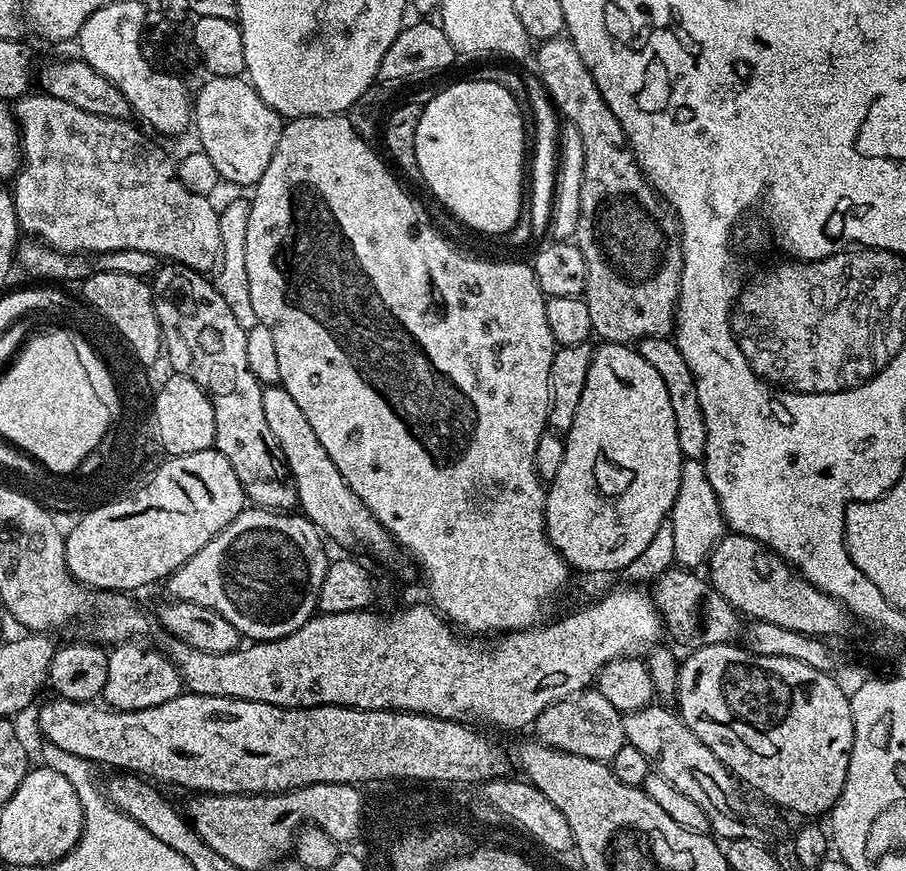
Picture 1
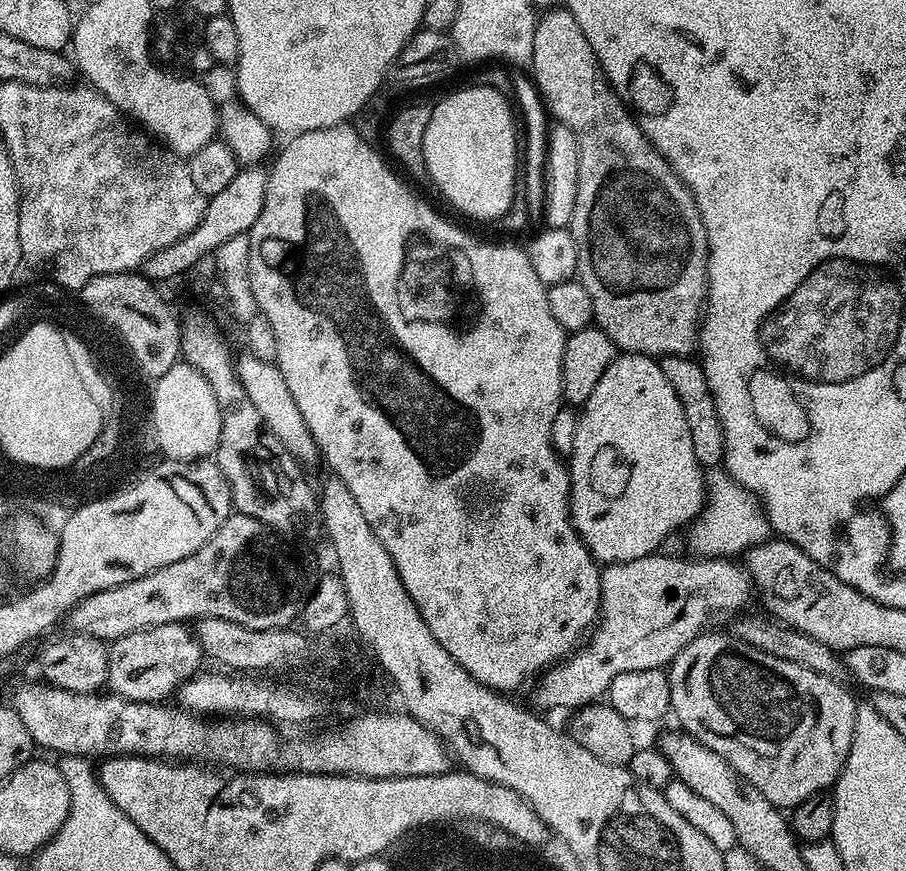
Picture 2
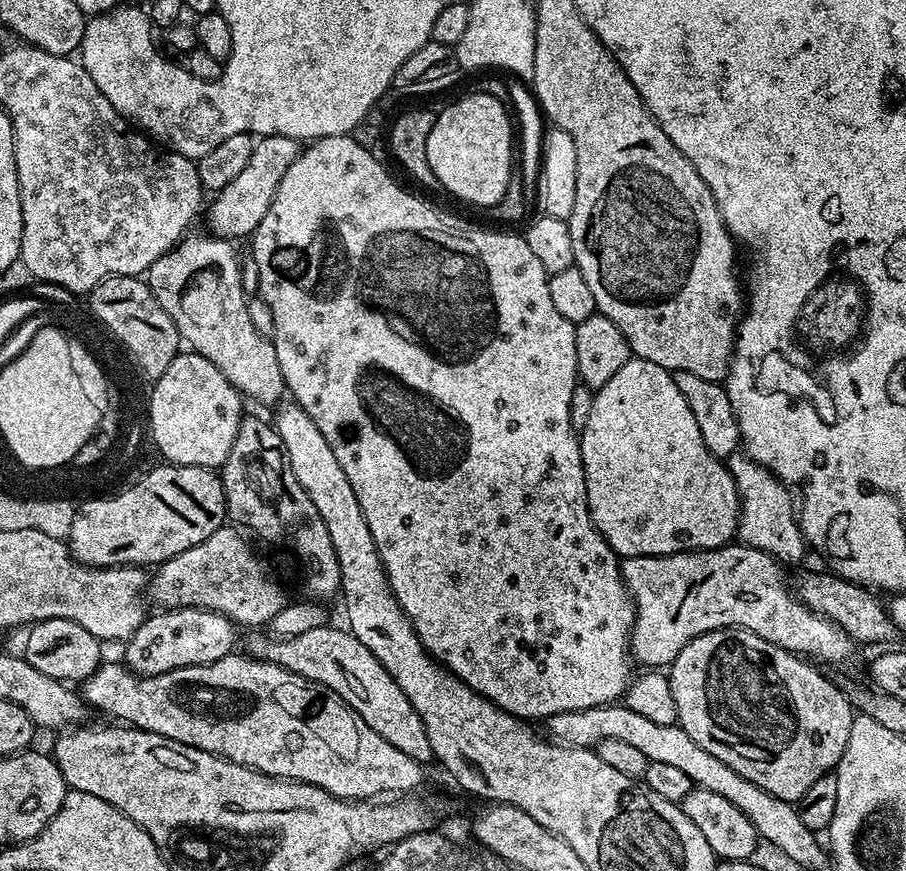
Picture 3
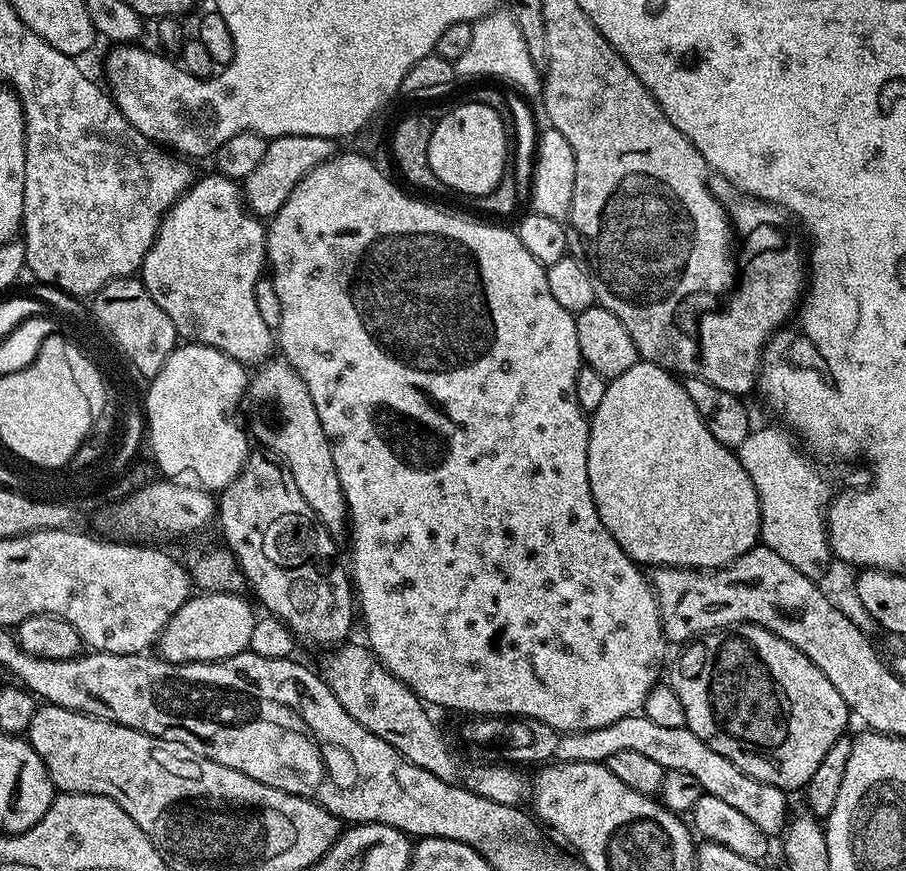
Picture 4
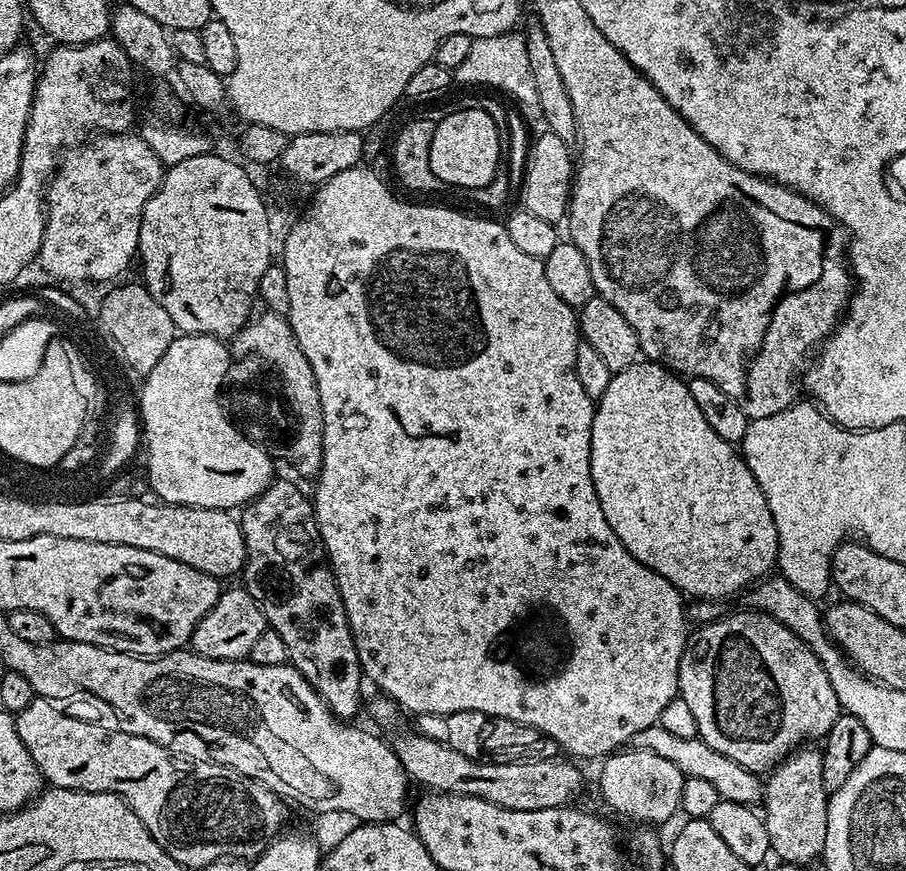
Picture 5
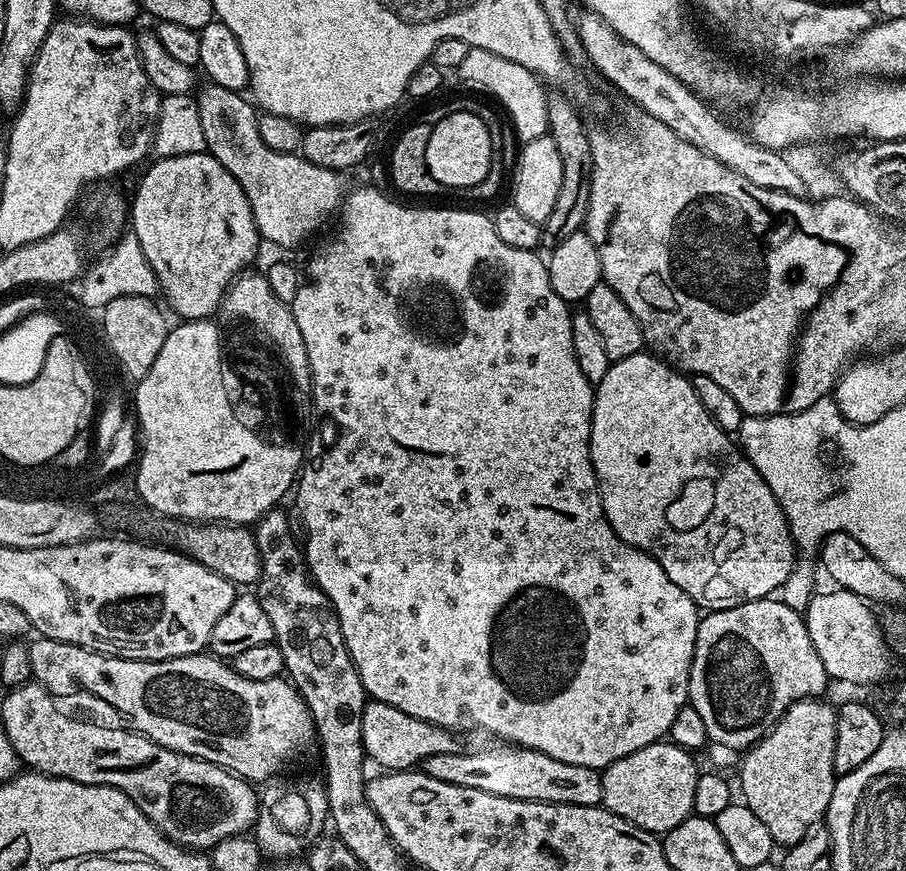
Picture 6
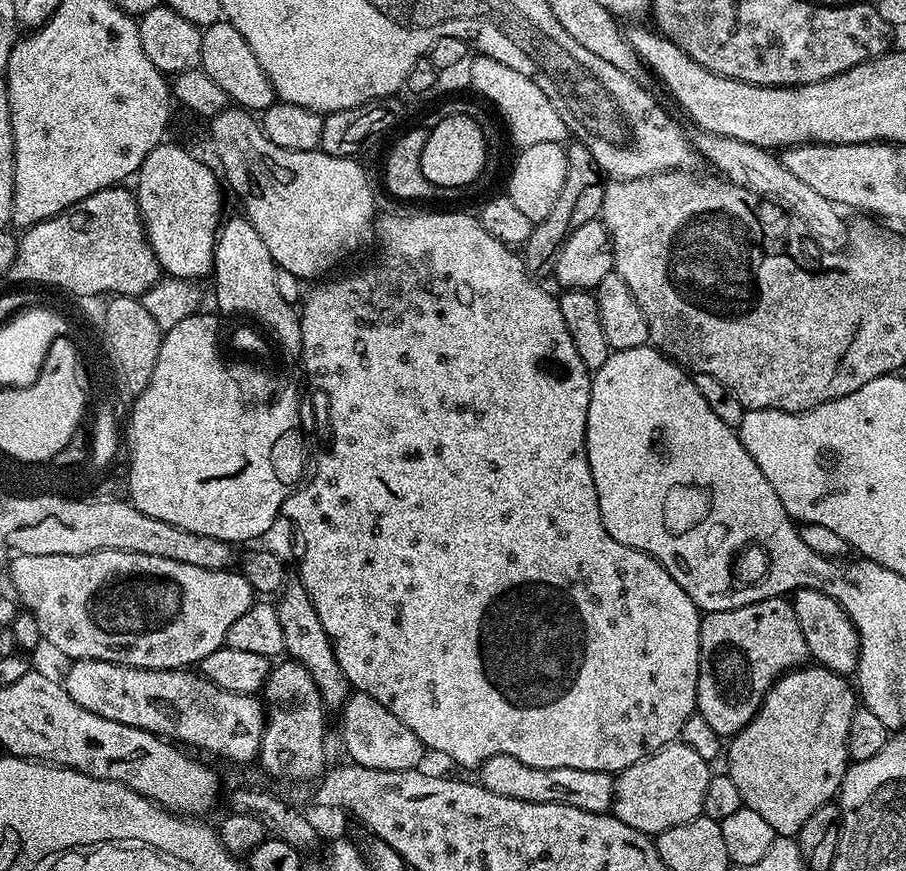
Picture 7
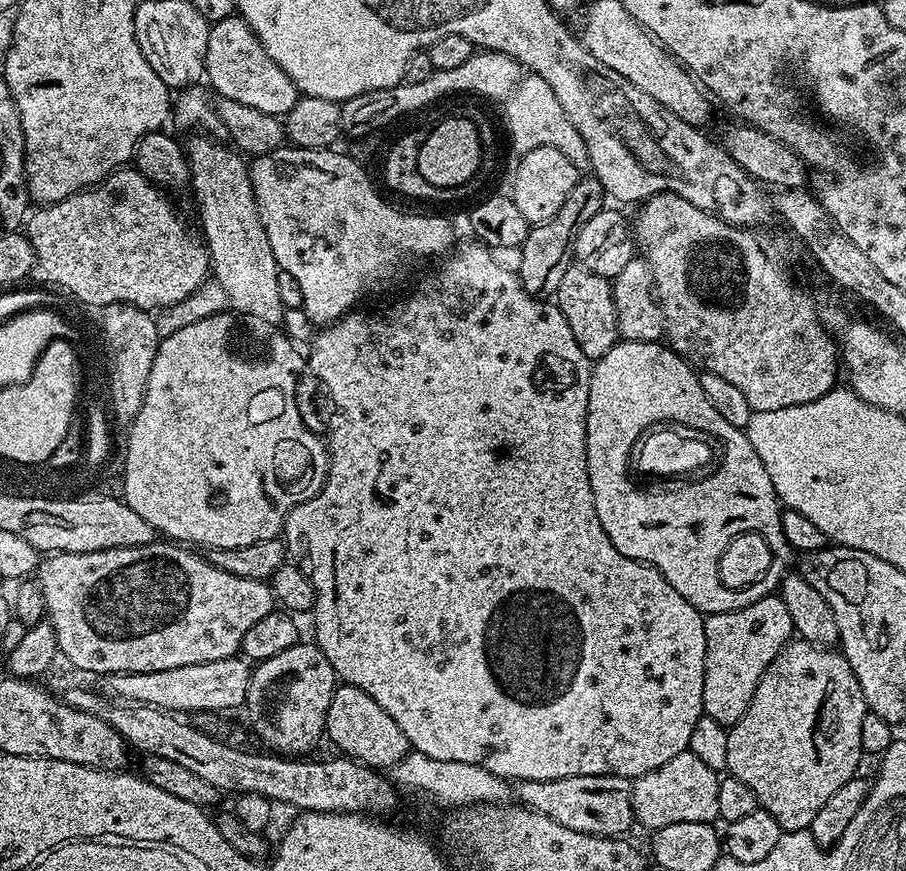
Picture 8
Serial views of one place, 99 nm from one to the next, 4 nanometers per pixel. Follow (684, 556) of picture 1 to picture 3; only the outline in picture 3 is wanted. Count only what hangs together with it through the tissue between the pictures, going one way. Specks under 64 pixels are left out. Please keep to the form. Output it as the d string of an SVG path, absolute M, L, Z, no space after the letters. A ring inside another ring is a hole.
M743 451L730 454L726 463L740 495L740 524L736 527L739 543L768 552L785 565L802 559L806 545L793 493L792 496L788 493L791 492L789 485L783 484L769 468L754 462Z

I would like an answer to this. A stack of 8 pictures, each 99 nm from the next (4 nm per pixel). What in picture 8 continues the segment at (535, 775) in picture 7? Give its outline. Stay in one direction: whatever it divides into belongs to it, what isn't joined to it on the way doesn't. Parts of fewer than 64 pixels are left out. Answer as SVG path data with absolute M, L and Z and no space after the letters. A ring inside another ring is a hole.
M575 776L574 778L554 778L553 780L521 780L515 785L514 796L526 808L532 808L538 814L546 814L546 818L554 818L554 822L562 822L562 826L570 826L570 830L578 830L584 834L595 836L623 837L628 827L633 827L632 814L632 780L626 776Z

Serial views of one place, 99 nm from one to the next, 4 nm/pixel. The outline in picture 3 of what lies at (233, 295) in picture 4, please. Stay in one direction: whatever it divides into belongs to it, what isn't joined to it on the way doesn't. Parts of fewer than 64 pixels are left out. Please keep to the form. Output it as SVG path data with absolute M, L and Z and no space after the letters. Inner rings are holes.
M211 234L203 235L189 235L165 256L155 260L146 273L148 288L154 298L158 298L158 306L170 314L174 326L180 331L181 341L191 351L214 362L214 366L218 366L218 370L222 370L222 374L226 374L229 382L236 387L236 391L247 399L249 396L260 404L279 405L286 396L282 366L278 366L278 354L271 339L258 334L258 330L254 330L254 322L250 322L249 297L244 296L244 272L240 269L237 245L231 240L221 240Z

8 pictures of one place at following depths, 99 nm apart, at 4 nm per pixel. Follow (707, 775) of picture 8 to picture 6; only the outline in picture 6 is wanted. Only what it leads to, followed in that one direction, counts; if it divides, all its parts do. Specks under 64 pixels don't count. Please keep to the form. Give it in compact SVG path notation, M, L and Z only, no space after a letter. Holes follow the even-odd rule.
M671 742L642 746L642 750L626 754L626 758L618 758L602 772L603 807L647 832L663 834L674 830L674 826L693 815L694 785L701 774L696 759L687 748Z

